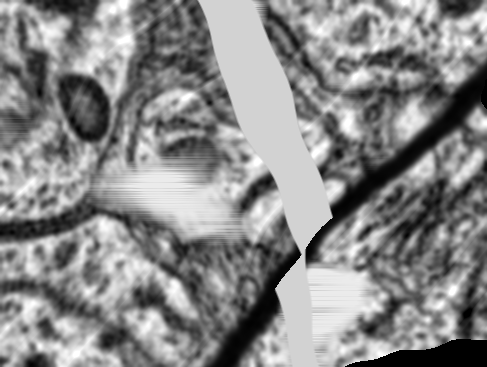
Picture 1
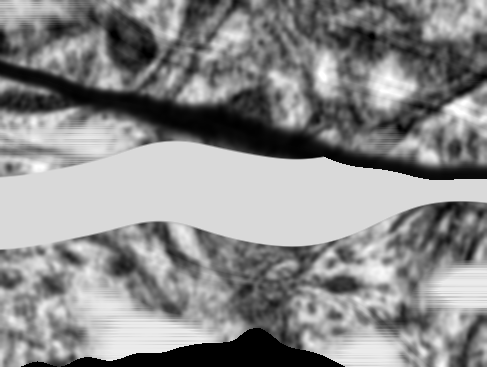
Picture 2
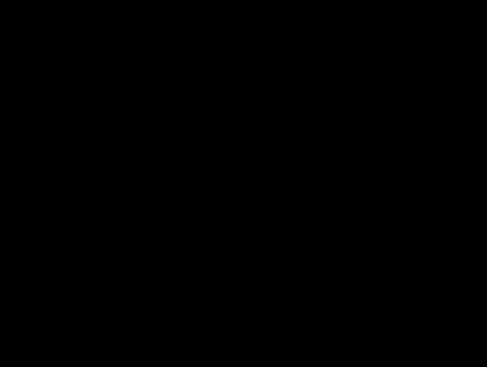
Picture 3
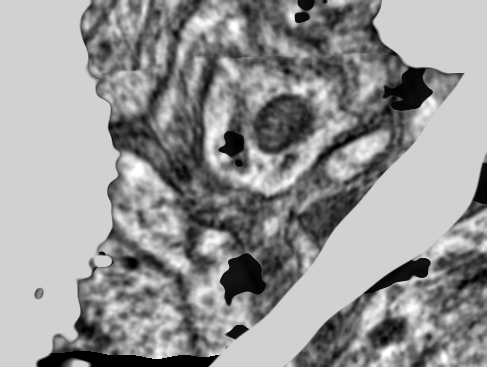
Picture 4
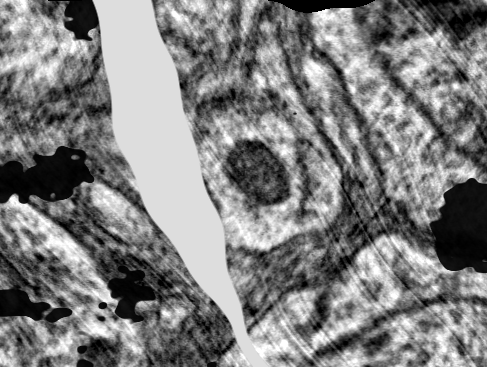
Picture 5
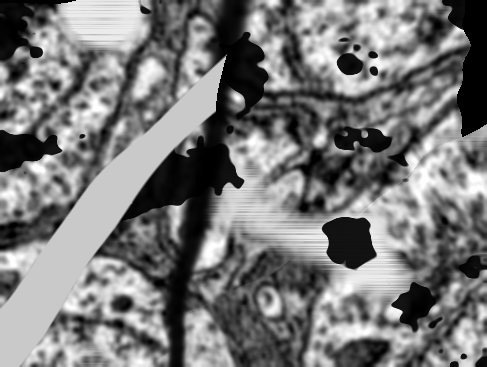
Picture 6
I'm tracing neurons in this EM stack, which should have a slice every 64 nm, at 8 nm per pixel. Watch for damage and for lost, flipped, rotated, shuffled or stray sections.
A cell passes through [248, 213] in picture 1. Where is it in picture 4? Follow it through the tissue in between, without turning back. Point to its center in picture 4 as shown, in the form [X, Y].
[345, 164]

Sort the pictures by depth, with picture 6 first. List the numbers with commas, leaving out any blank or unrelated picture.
6, 5, 4, 2, 1

